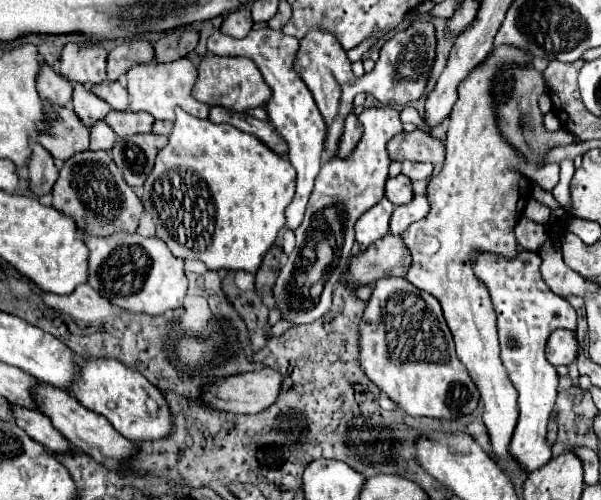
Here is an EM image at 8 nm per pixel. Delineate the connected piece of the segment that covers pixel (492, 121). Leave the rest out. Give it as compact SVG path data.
M508 45L494 47L494 53L486 59L486 63L476 67L470 73L470 77L466 77L466 81L460 85L458 101L448 117L450 125L448 125L448 137L444 141L446 161L444 161L444 167L430 179L428 189L426 189L430 213L428 213L428 217L410 225L404 231L404 245L408 247L408 251L412 255L412 263L410 263L410 269L406 273L406 279L412 285L416 285L420 291L426 291L440 301L442 311L444 311L444 319L446 319L446 323L452 331L454 343L456 343L458 359L466 365L468 373L472 375L472 379L482 395L484 425L490 433L492 451L496 453L498 463L502 467L506 467L506 473L520 475L524 471L518 467L518 463L510 457L510 451L508 451L510 437L512 437L516 421L518 421L518 403L516 403L518 393L516 393L512 381L508 379L508 373L506 373L502 359L500 359L498 333L496 333L496 311L492 309L490 293L488 293L488 289L484 289L482 281L474 275L472 257L470 257L472 253L482 251L482 253L498 253L506 259L512 259L514 253L518 253L514 225L520 221L524 207L530 199L530 181L512 169L512 165L522 161L522 157L508 145L508 141L500 135L500 131L496 127L496 109L492 103L490 91L492 91L494 75L500 71L500 65L506 65L506 63L530 65L530 57L516 47L508 47Z

